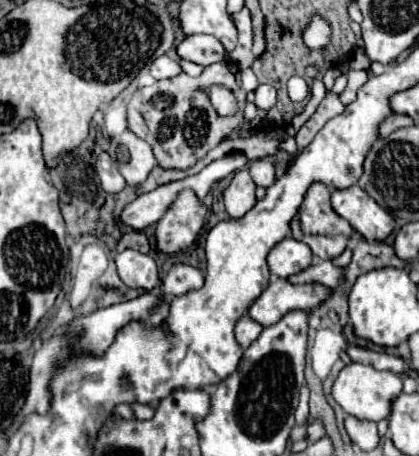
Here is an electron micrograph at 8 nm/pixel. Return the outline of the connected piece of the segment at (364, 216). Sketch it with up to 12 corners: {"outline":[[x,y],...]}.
{"outline":[[358,185],[334,189],[332,207],[368,241],[394,217]]}

